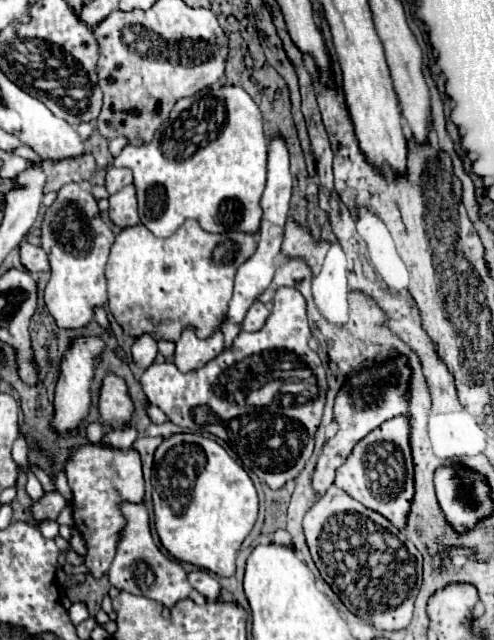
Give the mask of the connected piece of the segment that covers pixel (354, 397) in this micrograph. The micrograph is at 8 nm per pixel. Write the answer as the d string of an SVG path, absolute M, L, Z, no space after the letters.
M396 358L392 362L386 362L382 368L364 370L360 376L348 378L348 384L344 384L344 388L338 392L338 398L336 398L336 404L334 404L334 418L340 424L340 430L336 432L336 436L332 436L324 444L324 450L322 450L322 454L316 462L316 470L314 470L314 476L312 476L312 486L314 486L318 496L322 496L332 486L336 468L340 468L346 462L352 448L366 434L370 434L382 422L406 412L408 406L406 406L406 400L402 398L402 394L406 390L408 376L410 376L410 368L406 366L406 360Z

